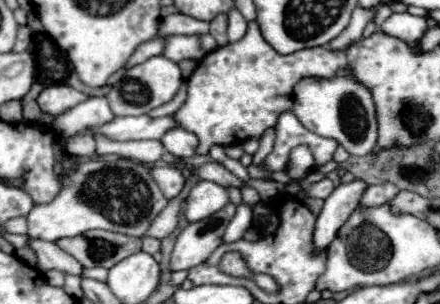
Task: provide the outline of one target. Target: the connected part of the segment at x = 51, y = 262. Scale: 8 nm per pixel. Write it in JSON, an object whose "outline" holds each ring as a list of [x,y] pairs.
{"outline":[[[31,239],[29,247],[31,247],[31,249],[37,253],[37,257],[39,257],[39,271],[47,273],[47,271],[51,271],[51,269],[57,269],[57,271],[63,271],[63,273],[81,275],[81,265],[79,265],[71,255],[67,255],[65,251],[61,251],[55,243]]]}

